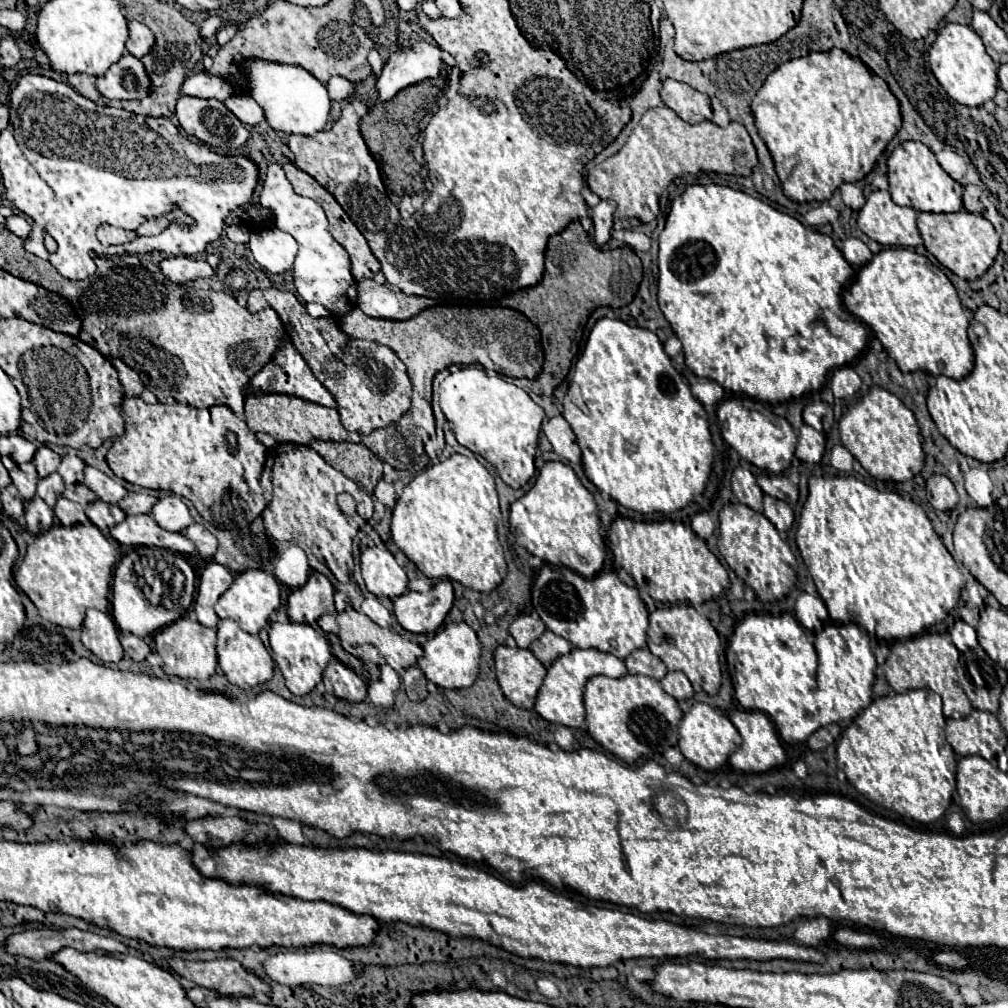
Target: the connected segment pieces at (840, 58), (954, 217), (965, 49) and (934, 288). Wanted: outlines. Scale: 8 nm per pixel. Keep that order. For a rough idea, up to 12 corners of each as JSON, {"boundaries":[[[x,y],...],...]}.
{"boundaries":[[[841,49],[767,75],[751,101],[783,193],[827,201],[903,123]],[[919,213],[925,249],[975,281],[999,253],[979,215]],[[945,25],[929,67],[951,99],[981,107],[997,65],[967,25]],[[879,251],[843,293],[903,373],[963,379],[969,321],[947,275]]]}

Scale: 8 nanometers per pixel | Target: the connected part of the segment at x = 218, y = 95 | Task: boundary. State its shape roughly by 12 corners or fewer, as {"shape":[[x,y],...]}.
{"shape":[[195,71],[181,93],[225,101],[235,95],[229,79]]}

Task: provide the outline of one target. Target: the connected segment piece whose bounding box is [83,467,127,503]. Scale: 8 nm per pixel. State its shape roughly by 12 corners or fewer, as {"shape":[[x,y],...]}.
{"shape":[[95,467],[83,483],[105,503],[117,503],[127,489]]}

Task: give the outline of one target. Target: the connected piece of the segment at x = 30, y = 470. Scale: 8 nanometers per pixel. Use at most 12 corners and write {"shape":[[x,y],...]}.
{"shape":[[33,463],[9,469],[23,499],[35,497],[39,475]]}

